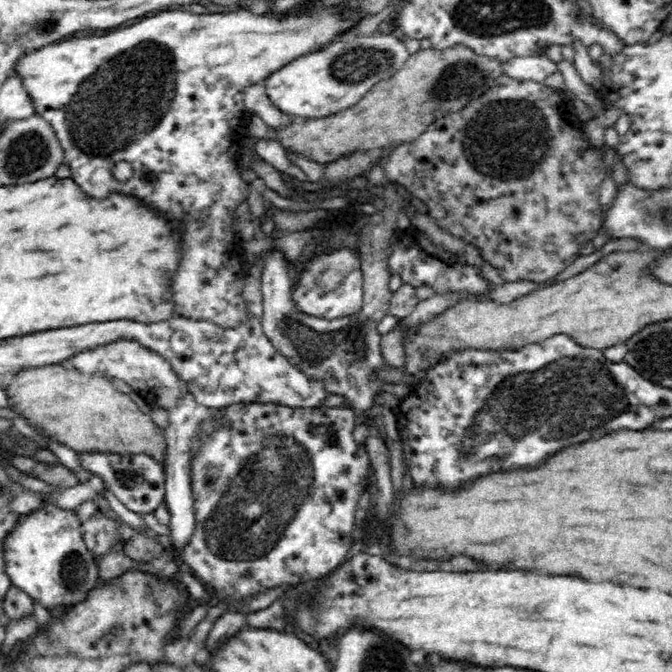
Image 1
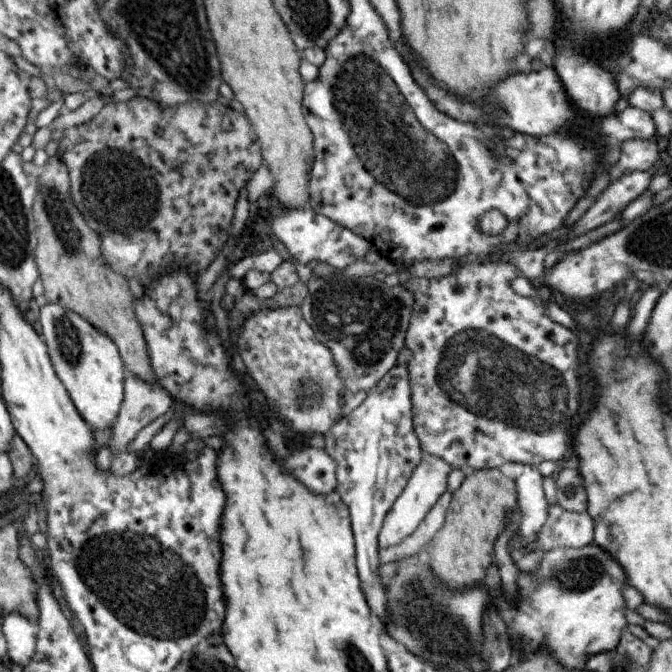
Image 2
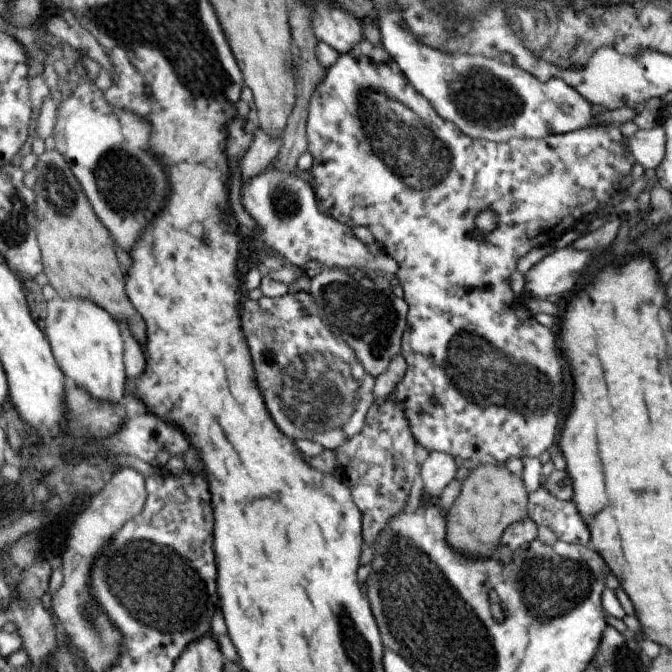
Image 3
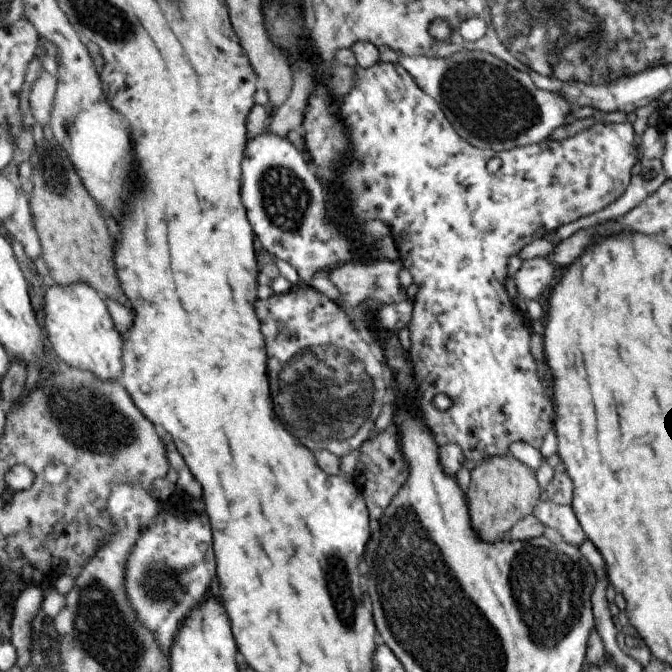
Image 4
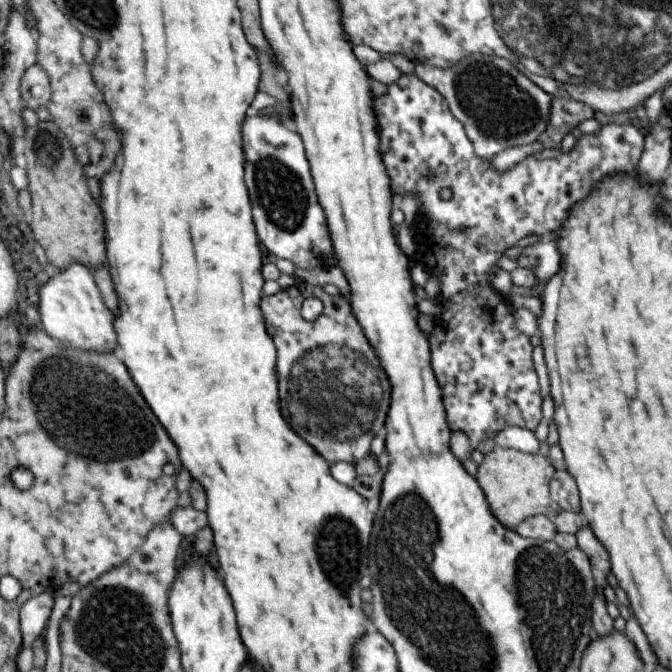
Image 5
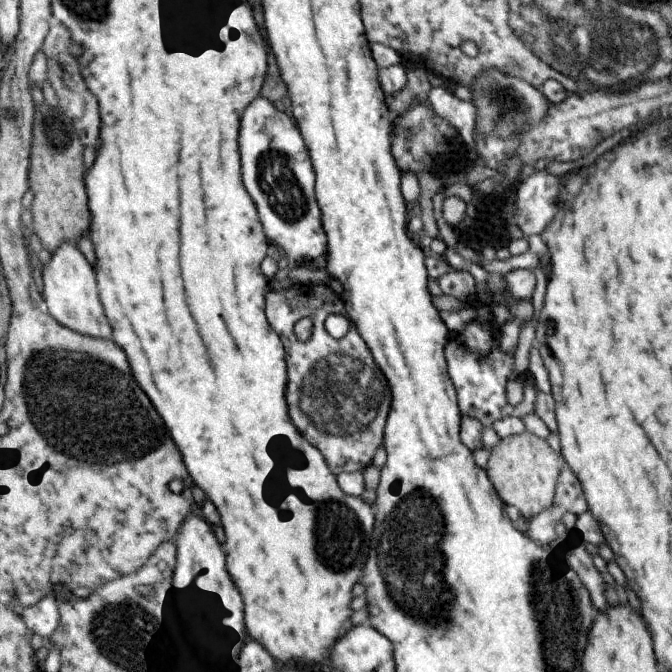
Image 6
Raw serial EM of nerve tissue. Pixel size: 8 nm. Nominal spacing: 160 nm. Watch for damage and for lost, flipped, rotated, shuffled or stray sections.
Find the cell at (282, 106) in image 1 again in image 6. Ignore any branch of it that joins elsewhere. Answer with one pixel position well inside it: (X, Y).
(71, 289)

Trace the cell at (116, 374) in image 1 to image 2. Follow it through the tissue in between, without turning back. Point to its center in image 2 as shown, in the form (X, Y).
(429, 484)

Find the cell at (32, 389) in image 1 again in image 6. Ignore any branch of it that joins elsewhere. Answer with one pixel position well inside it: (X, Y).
(524, 469)

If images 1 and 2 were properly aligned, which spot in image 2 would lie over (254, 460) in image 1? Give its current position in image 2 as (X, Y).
(471, 399)

